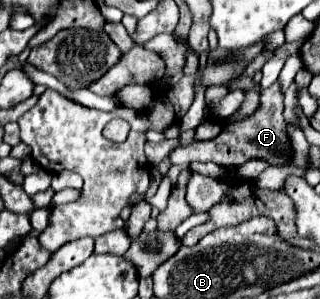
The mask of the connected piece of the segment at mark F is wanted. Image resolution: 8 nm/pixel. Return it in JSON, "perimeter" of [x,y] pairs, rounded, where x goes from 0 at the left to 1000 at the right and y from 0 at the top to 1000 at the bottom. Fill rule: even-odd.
{"perimeter":[[[872,271],[816,311],[816,365],[753,411],[716,411],[697,438],[653,472],[609,472],[591,492],[553,492],[534,512],[541,552],[591,552],[603,538],[666,538],[697,565],[741,565],[778,532],[834,532],[841,552],[897,552],[916,532],[909,472],[897,452],[897,405],[884,398],[884,311]]]}

